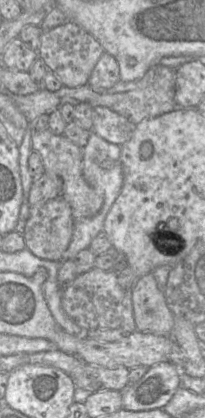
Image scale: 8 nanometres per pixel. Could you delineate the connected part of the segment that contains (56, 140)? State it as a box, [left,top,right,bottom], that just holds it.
[31,129,104,221]

